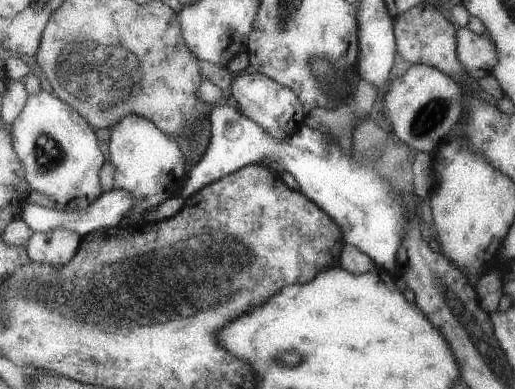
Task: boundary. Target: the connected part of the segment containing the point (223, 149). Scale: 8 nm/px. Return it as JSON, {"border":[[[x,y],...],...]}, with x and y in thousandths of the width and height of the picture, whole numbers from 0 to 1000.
{"border":[[[437,265],[433,272],[417,267],[406,275],[404,308],[408,314],[406,370],[402,370],[390,411],[379,411],[375,432],[367,432],[367,427],[363,432],[355,470],[350,473],[350,488],[344,494],[344,501],[355,514],[365,512],[367,504],[379,499],[400,473],[433,458],[433,452],[474,427],[499,419],[511,422],[515,414],[540,419],[551,445],[561,445],[575,463],[581,476],[579,488],[637,548],[658,581],[670,630],[685,630],[689,638],[701,640],[701,648],[722,663],[730,689],[740,689],[761,710],[767,707],[771,694],[769,648],[775,643],[779,622],[783,622],[784,596],[790,594],[792,576],[798,573],[794,566],[800,566],[806,545],[783,524],[777,504],[781,496],[767,491],[755,476],[755,468],[744,463],[720,429],[720,419],[732,409],[709,404],[703,386],[699,386],[689,398],[695,411],[687,414],[683,391],[691,386],[682,386],[678,401],[662,396],[662,380],[658,380],[652,360],[647,360],[647,350],[619,339],[592,319],[586,319],[557,357],[538,360],[522,350],[522,342],[515,339],[515,332],[491,306],[476,298],[472,288],[460,288],[452,272],[445,272],[445,265]]]}

